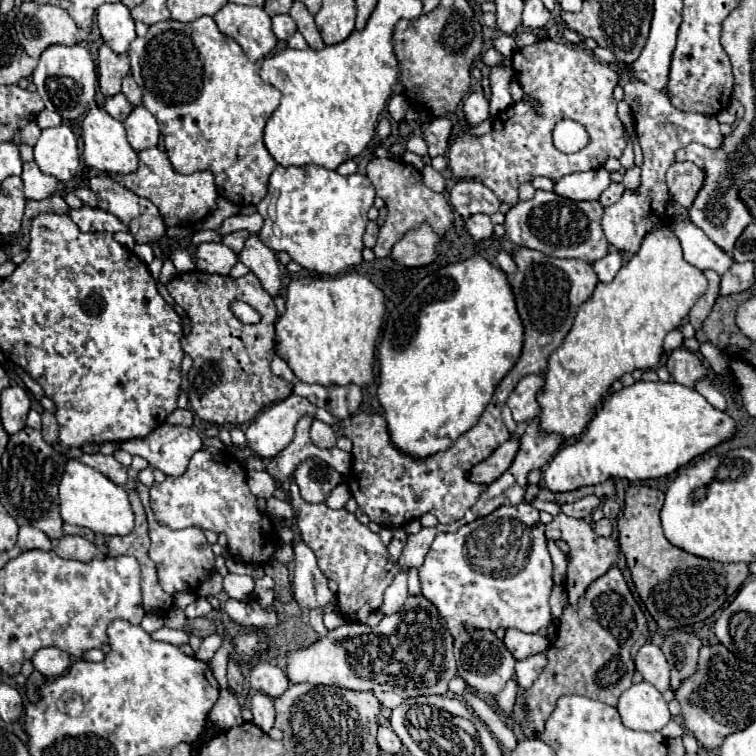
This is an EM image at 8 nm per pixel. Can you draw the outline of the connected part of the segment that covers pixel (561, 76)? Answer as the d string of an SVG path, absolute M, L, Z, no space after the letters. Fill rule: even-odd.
M544 38L516 50L512 68L530 100L522 98L504 110L504 114L498 114L492 120L492 132L486 136L474 138L460 134L447 154L448 167L453 174L480 178L500 200L514 206L518 202L518 186L530 182L534 176L546 176L556 182L572 172L600 168L610 156L622 156L626 138L624 126L616 116L618 102L612 96L620 78L608 64L598 62L586 50L576 50L564 42ZM562 118L580 122L590 134L590 144L576 154L562 154L552 144L552 128Z

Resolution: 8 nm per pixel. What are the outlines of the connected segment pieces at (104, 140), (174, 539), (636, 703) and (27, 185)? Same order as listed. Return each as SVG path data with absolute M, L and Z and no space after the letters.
M92 104L82 120L82 140L84 140L82 156L90 168L96 168L100 172L118 172L118 174L130 174L138 168L138 154L126 140L124 124L112 118L98 104Z
M138 484L136 490L138 490L140 498L142 498L142 504L144 504L146 516L148 516L148 524L150 524L152 546L150 546L148 554L150 554L150 560L156 564L160 588L166 594L176 594L176 592L182 592L182 590L184 592L196 592L200 582L212 572L212 566L214 566L214 554L212 554L212 548L206 542L202 530L198 530L198 528L170 530L168 526L160 526L154 520L154 514L152 514L152 508L150 508L150 498L148 498L150 488L146 488L144 484Z
M648 682L632 684L620 696L616 708L622 716L622 724L632 730L654 732L654 730L662 730L670 722L668 702Z
M34 160L24 164L22 180L24 180L24 196L30 198L30 200L48 198L58 186L58 180L52 178L50 174L44 174Z

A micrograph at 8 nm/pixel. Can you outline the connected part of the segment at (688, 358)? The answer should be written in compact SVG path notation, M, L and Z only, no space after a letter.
M686 348L672 350L672 354L668 356L668 362L666 362L666 368L676 384L682 384L688 388L694 388L702 378L712 376L710 368L704 366L702 360Z

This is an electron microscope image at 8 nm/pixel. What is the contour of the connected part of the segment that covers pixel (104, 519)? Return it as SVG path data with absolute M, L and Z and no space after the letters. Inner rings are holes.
M78 460L66 462L66 472L60 482L60 514L64 522L90 528L102 536L126 536L134 530L134 512L126 490Z

